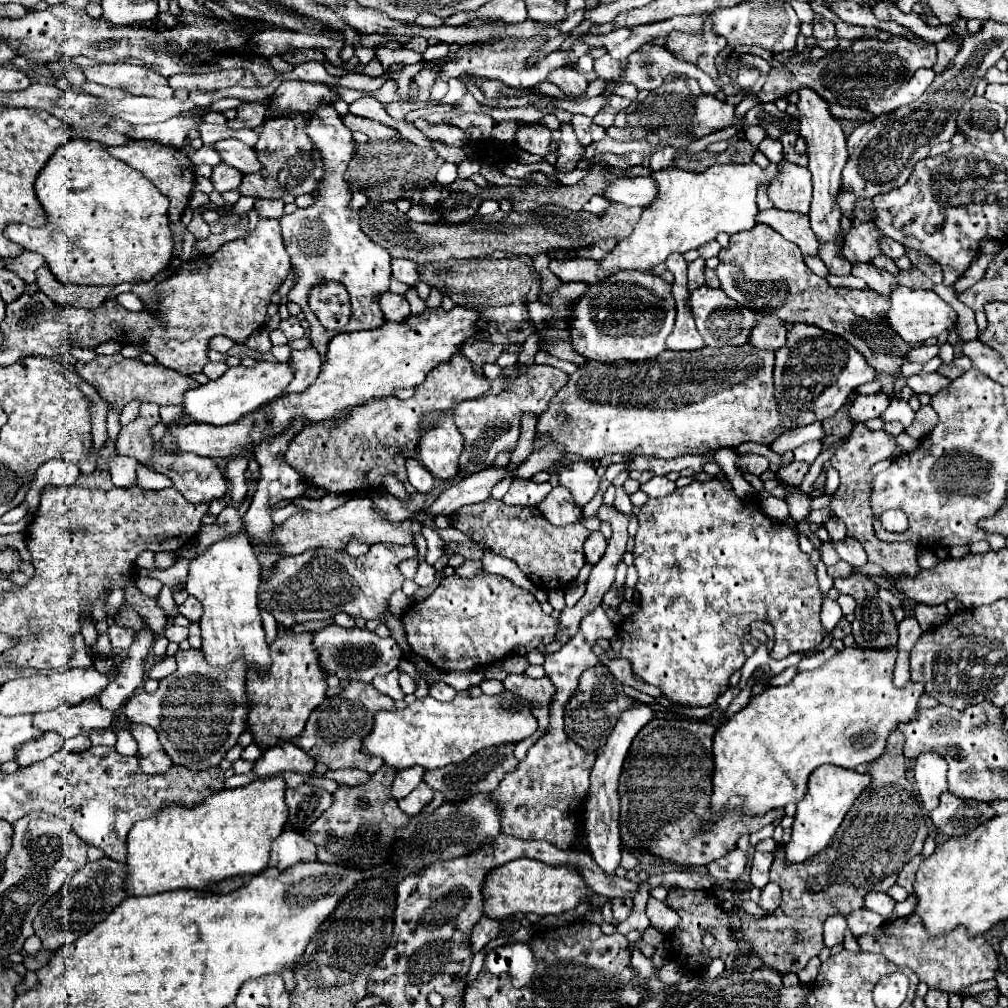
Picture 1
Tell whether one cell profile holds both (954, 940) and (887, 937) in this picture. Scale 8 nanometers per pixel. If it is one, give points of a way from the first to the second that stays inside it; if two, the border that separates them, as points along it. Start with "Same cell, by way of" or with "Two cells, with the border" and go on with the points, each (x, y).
Same cell, by way of (943, 952)

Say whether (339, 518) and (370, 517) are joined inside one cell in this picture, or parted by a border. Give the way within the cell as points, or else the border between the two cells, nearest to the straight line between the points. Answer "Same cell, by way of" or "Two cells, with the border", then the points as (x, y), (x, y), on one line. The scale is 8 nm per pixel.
Same cell, by way of (354, 517)

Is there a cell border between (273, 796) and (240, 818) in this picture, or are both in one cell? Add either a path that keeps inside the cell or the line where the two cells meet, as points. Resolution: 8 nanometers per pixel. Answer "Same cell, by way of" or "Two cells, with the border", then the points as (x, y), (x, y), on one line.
Same cell, by way of (255, 805)

